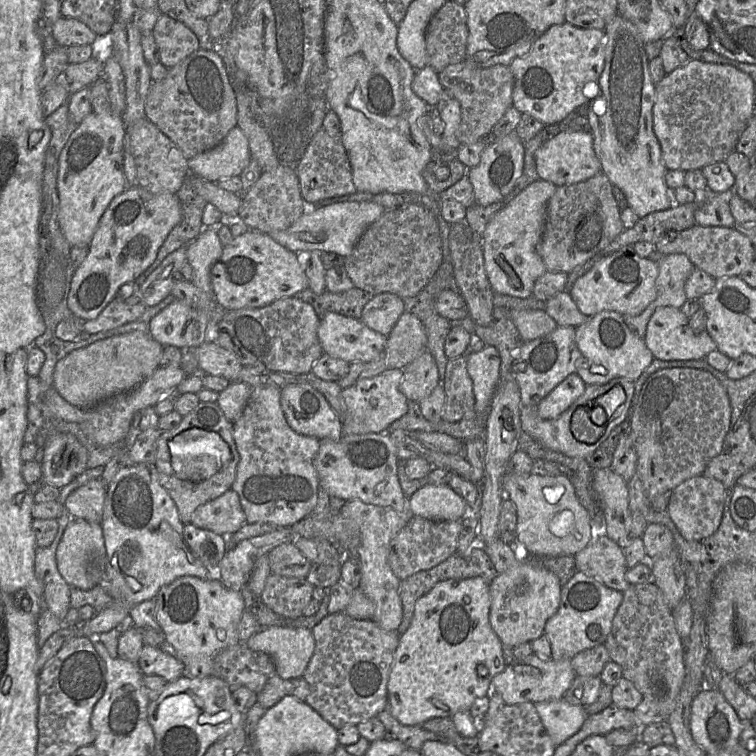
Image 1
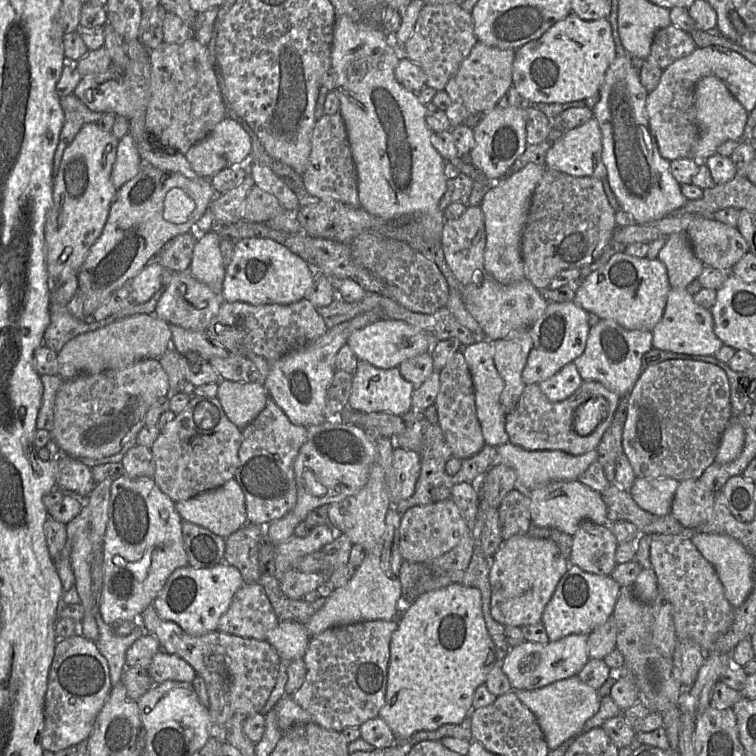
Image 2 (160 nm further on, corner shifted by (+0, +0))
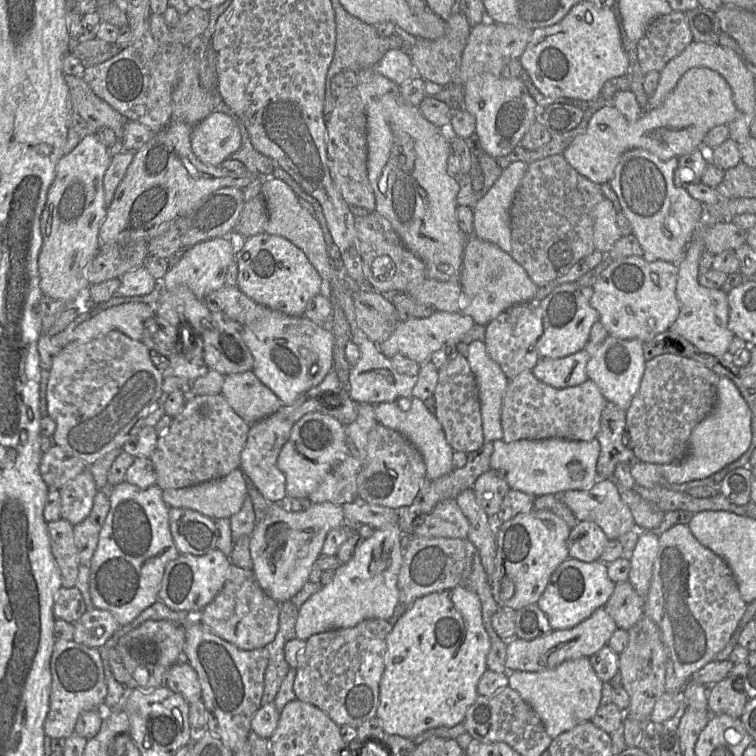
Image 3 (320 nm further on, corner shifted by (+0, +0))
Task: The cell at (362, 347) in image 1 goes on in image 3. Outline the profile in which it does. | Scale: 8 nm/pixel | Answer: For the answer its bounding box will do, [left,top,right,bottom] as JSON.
[378,311,473,364]

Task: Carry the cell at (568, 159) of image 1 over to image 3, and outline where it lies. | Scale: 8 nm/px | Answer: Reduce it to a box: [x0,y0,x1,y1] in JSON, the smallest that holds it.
[562,67,739,185]

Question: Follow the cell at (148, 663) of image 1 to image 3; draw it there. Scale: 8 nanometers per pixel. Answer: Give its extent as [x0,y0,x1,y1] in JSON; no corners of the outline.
[165,660,202,704]

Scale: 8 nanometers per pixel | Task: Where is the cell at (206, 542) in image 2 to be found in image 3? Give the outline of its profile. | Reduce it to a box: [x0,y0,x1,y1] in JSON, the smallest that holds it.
[169,508,219,556]

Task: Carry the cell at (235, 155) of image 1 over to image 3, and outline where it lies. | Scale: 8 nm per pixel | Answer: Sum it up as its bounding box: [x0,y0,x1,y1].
[191,112,241,166]

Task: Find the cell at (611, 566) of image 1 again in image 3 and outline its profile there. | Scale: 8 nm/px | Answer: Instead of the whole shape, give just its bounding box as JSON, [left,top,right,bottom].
[567,521,608,562]

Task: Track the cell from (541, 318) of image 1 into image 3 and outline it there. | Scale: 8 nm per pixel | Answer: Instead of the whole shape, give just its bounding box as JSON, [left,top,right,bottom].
[460,235,538,326]

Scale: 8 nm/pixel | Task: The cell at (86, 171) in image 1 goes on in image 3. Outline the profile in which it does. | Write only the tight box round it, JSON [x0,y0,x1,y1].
[38,134,111,304]

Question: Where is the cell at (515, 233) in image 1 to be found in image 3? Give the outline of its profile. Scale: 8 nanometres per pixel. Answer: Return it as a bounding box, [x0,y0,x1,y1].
[473,162,527,254]

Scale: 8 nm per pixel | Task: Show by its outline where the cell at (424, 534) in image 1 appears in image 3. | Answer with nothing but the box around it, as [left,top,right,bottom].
[411,499,469,539]

